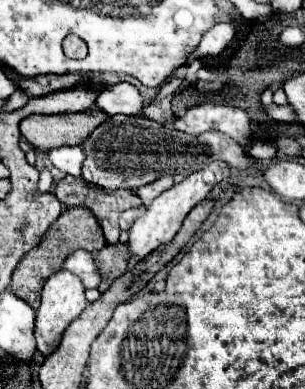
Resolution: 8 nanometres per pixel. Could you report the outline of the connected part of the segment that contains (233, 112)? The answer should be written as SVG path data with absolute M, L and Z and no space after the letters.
M203 103L191 107L173 121L173 127L189 135L199 135L203 131L215 129L233 137L241 145L245 145L251 135L251 121L245 111L217 103Z

